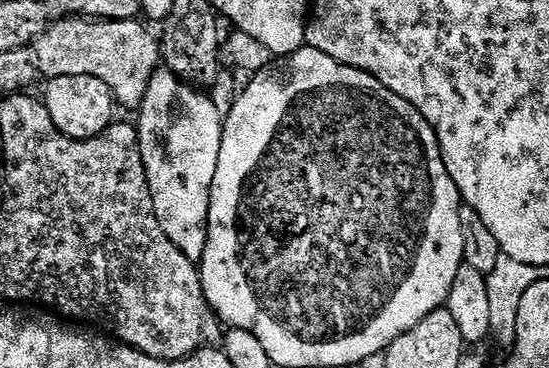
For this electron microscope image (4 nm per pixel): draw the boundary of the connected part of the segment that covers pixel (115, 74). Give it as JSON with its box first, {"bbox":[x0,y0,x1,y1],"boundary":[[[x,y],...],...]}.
{"bbox":[33,16,161,110],"boundary":[[[78,16],[51,23],[33,44],[36,69],[44,79],[61,76],[93,76],[105,82],[112,97],[131,110],[138,109],[148,88],[148,80],[161,62],[160,41],[148,34],[136,19],[85,19]]]}

